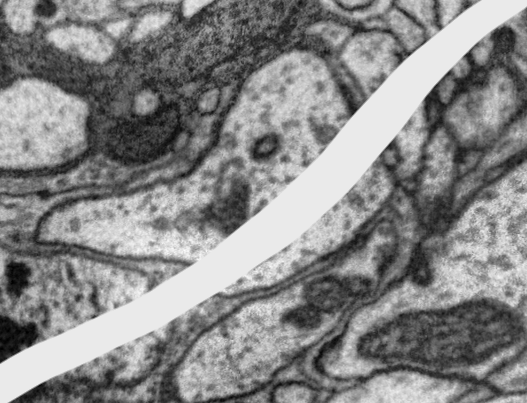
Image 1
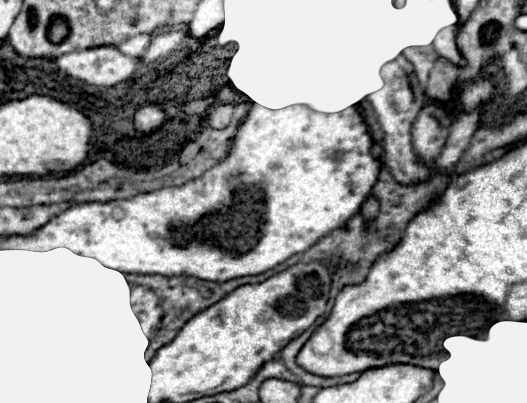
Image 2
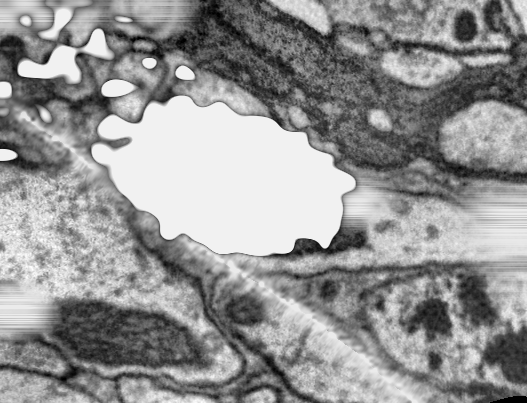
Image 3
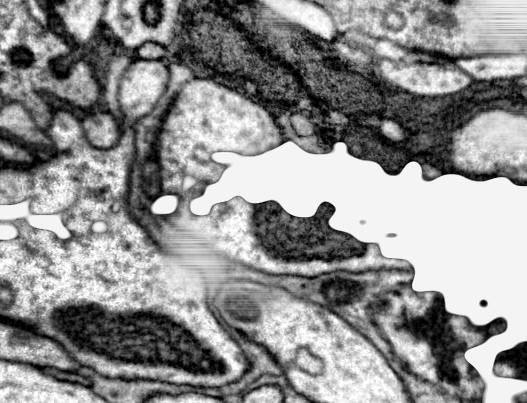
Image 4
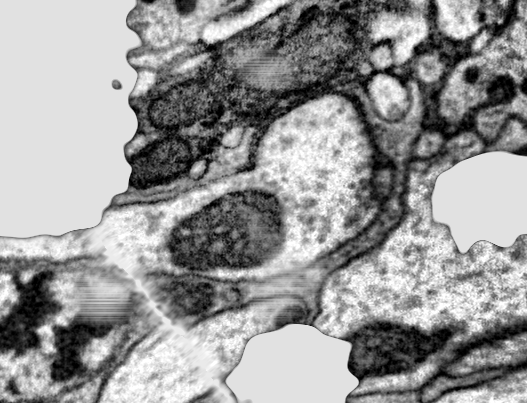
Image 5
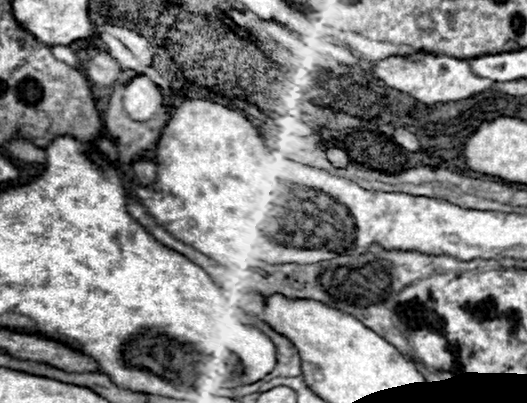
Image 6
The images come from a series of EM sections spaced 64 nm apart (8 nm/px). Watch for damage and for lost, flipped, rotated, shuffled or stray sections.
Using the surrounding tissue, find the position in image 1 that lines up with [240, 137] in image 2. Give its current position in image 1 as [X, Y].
[230, 123]

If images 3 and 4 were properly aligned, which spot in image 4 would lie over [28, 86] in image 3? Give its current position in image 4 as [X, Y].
[34, 89]

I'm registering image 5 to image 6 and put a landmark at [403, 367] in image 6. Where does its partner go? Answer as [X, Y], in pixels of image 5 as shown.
[119, 366]

